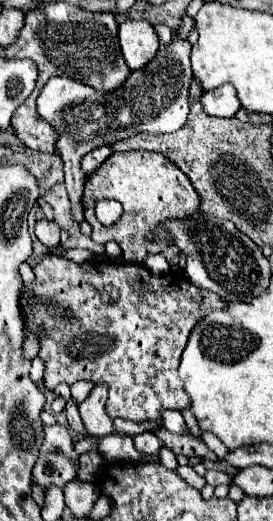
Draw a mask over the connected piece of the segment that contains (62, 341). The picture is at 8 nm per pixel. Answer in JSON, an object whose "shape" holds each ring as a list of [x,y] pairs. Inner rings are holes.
{"shape":[[[46,256],[34,266],[34,282],[22,284],[20,310],[26,324],[24,334],[34,332],[40,338],[38,358],[46,364],[44,386],[54,390],[60,382],[72,386],[78,380],[108,384],[110,410],[108,416],[132,422],[160,420],[162,410],[182,410],[190,406],[190,398],[178,378],[180,356],[196,322],[208,312],[224,308],[224,300],[216,294],[196,288],[188,278],[178,274],[154,276],[142,264],[90,260],[76,264],[62,256]]]}

